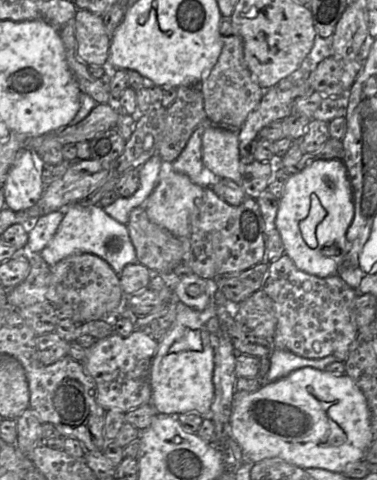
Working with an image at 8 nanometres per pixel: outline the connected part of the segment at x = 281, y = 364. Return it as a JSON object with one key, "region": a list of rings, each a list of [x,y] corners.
{"region":[[[274,348],[271,356],[271,365],[267,373],[267,383],[281,379],[291,372],[304,367],[325,370],[326,366],[337,361],[338,359],[334,356],[326,356],[320,359],[308,359],[287,350]]]}

